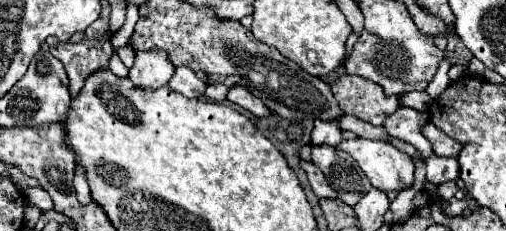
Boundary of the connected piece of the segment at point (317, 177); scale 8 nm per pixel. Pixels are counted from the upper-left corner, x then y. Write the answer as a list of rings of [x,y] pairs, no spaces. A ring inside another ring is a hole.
[[[301,160],[299,166],[305,170],[305,174],[307,174],[307,178],[309,178],[309,184],[311,184],[311,188],[313,188],[313,192],[315,192],[317,198],[329,198],[329,196],[335,198],[335,196],[333,196],[333,190],[329,188],[329,184],[327,184],[327,180],[325,180],[325,176],[323,176],[323,172],[321,172],[313,162]]]

